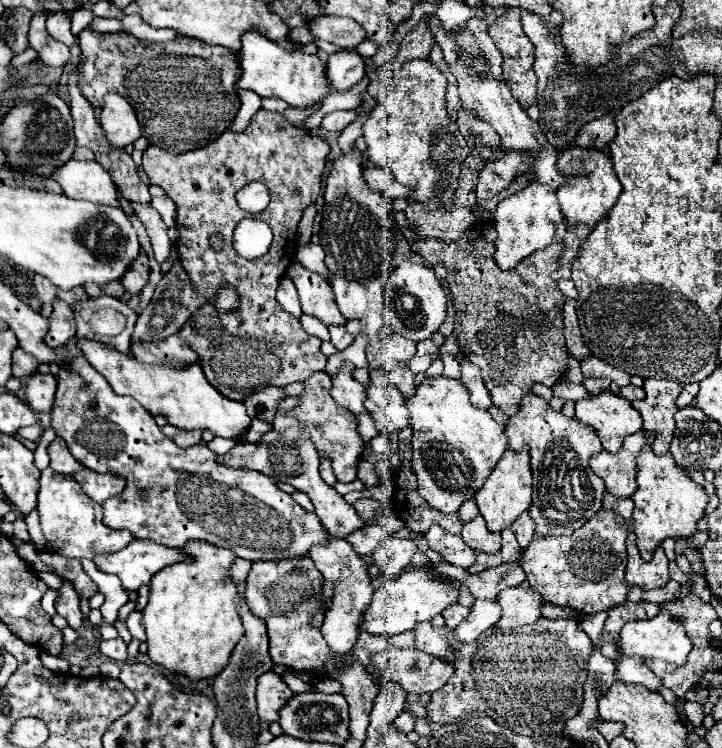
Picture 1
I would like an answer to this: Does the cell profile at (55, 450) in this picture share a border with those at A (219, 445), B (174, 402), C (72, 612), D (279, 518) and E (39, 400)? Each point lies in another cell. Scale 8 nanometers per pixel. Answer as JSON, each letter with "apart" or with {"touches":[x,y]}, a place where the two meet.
{"A":"apart","B":"apart","C":"apart","D":{"touches":[69,450]},"E":"apart"}

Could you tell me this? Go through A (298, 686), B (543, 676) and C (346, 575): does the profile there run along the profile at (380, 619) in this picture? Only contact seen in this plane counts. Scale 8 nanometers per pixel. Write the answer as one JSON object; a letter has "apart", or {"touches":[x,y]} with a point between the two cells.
{"A":"apart","B":{"touches":[422,621]},"C":{"touches":[364,611]}}

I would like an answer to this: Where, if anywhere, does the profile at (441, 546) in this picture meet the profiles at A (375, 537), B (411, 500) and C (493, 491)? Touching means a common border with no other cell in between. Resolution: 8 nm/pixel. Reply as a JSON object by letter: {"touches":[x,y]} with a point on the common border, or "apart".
{"A":"apart","B":{"touches":[443,529]},"C":"apart"}

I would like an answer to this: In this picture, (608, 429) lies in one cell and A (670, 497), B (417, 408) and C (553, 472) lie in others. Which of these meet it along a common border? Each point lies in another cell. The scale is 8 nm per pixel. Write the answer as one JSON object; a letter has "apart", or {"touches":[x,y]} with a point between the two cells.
{"A":"apart","B":"apart","C":{"touches":[593,427]}}

